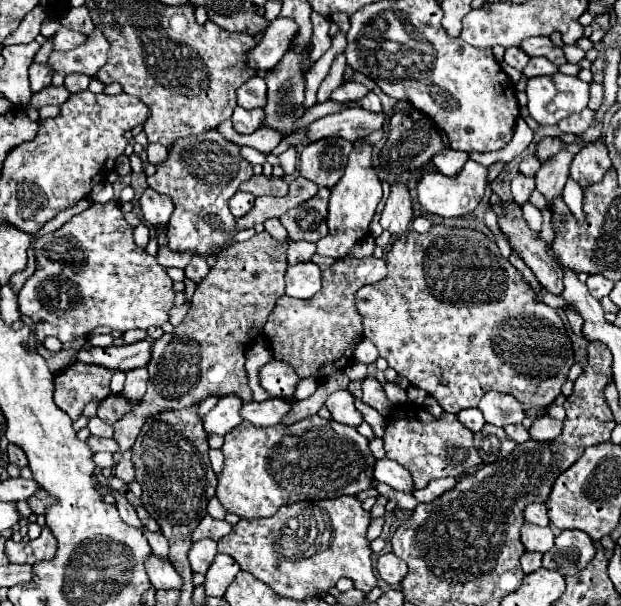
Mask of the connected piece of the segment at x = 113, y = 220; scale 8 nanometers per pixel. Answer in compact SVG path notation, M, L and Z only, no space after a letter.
M108 201L104 205L94 203L54 233L38 237L34 243L34 255L36 271L18 293L18 307L20 313L34 321L38 343L44 343L44 337L50 335L62 343L76 341L100 325L108 325L114 331L124 333L130 329L148 329L168 321L168 311L174 307L172 279L168 277L166 267L156 261L156 257L148 255L144 247L134 243L132 227L126 223L116 201Z

